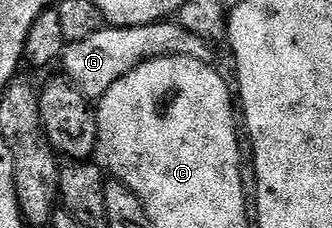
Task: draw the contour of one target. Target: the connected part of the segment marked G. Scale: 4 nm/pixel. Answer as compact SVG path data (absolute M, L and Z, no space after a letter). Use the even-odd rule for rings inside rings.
M178 20L153 22L151 26L107 25L105 28L94 30L92 36L84 36L84 40L69 43L62 51L60 66L66 69L65 77L82 91L84 97L101 100L108 88L116 84L116 80L123 78L141 62L153 58L188 56L201 62L213 63L214 50L202 36L201 33L185 30Z

